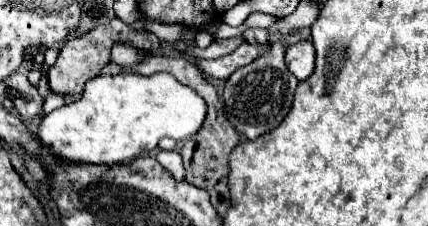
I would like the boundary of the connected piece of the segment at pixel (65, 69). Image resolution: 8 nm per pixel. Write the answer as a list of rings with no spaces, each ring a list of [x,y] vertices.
[[[113,19],[111,23],[101,27],[101,35],[83,35],[83,37],[75,37],[75,39],[65,41],[55,65],[49,69],[49,75],[47,75],[51,91],[59,93],[59,95],[79,95],[79,93],[83,93],[83,85],[89,79],[97,77],[101,73],[101,69],[111,61],[111,47],[115,43],[129,43],[131,47],[145,49],[149,53],[155,53],[159,49],[159,39],[153,33],[137,33],[129,25],[125,25],[123,21]]]

